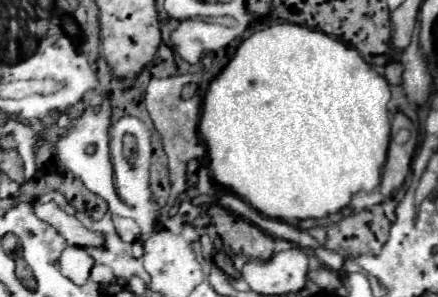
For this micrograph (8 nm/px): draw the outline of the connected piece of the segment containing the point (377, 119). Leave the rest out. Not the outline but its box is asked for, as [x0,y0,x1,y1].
[199,20,391,220]

